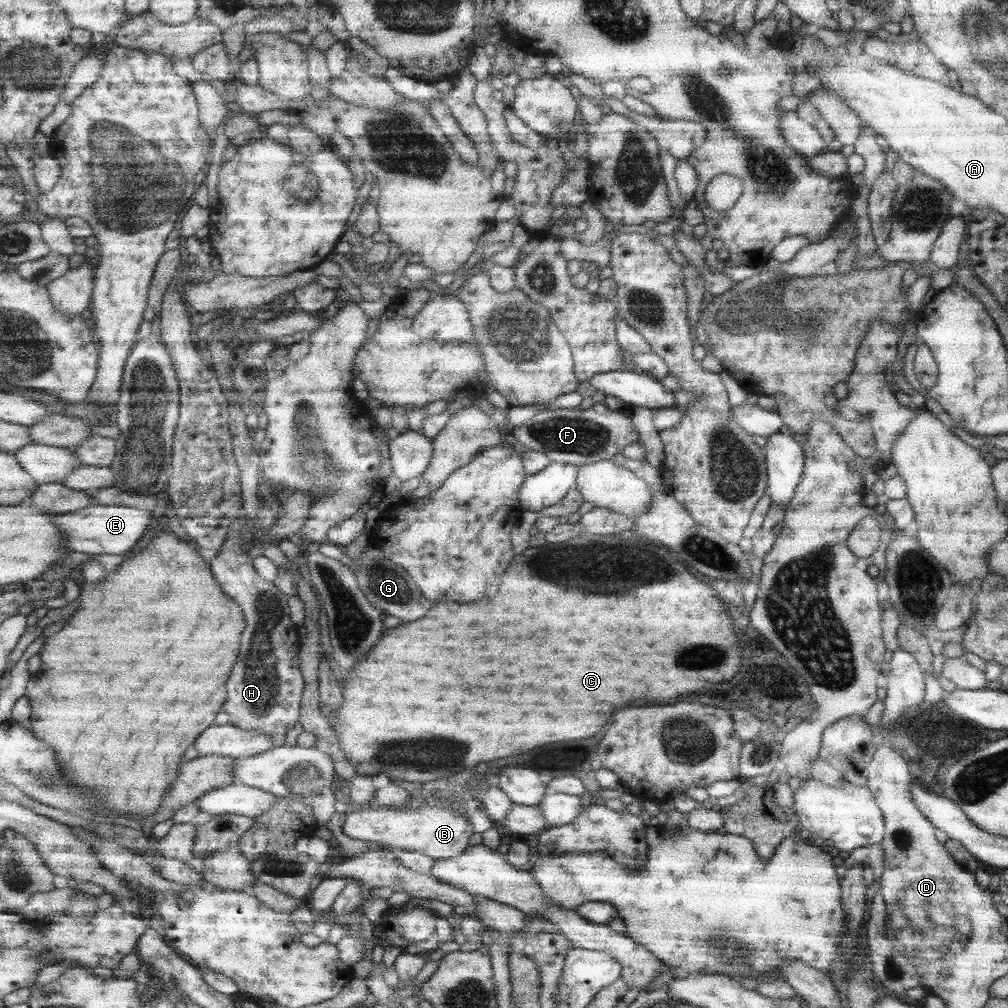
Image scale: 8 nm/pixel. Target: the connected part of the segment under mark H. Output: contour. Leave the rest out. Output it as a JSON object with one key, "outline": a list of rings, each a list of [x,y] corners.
{"outline":[[[236,520],[222,551],[210,560],[213,577],[227,597],[241,606],[247,620],[242,634],[241,660],[229,678],[229,698],[224,712],[229,715],[231,725],[268,734],[278,747],[285,744],[285,734],[300,722],[306,682],[300,667],[293,666],[293,658],[300,655],[302,643],[295,637],[298,626],[292,619],[289,597],[281,594],[273,582],[259,577],[253,560],[241,548],[241,524]]]}

